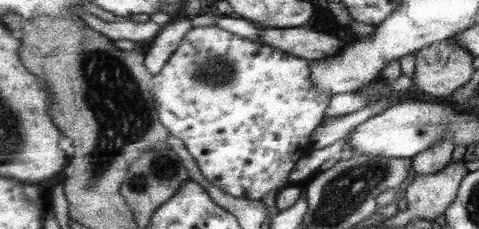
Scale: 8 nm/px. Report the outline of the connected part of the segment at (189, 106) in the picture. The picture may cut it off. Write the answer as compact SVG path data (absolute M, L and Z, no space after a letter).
M218 25L196 27L186 34L180 46L172 53L168 62L166 62L164 68L156 74L151 92L155 99L155 107L158 109L159 119L174 138L178 138L178 140L184 142L186 150L192 154L192 158L196 160L200 172L202 172L204 178L208 179L208 182L221 188L226 194L230 194L230 196L251 201L262 201L262 198L266 194L270 194L274 190L280 191L284 187L289 186L289 176L292 170L294 170L296 163L304 154L310 154L313 151L314 148L312 142L310 142L312 132L314 132L314 128L318 128L322 124L324 112L327 112L327 108L333 99L332 96L312 88L314 87L312 80L310 80L312 65L313 60L306 60L304 57L294 56L292 53L272 48L262 41L253 41L236 36L236 33L228 32Z

